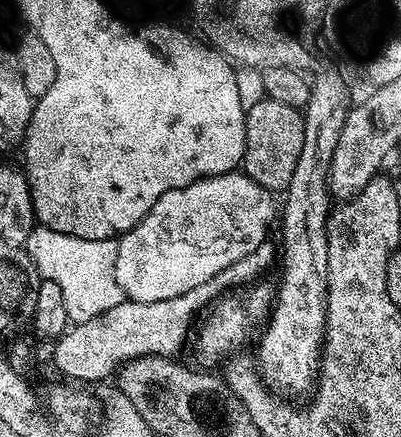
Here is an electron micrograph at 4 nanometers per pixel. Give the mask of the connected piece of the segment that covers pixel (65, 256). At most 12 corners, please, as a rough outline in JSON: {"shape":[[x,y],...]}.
{"shape":[[38,224],[24,249],[77,324],[124,300],[115,239]]}

